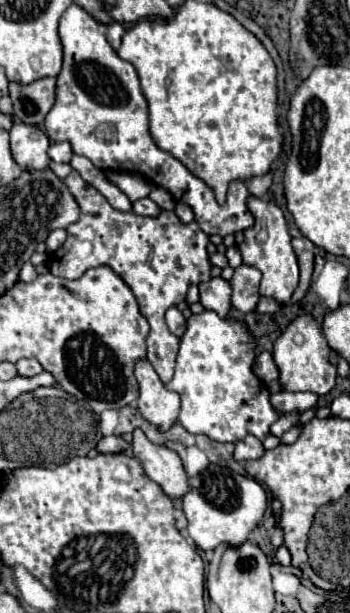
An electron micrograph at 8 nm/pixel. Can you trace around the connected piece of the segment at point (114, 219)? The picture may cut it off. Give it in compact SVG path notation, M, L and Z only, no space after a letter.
M72 171L66 177L66 185L78 199L80 219L66 229L66 243L52 253L48 263L50 273L64 279L78 279L90 267L112 267L132 289L142 315L150 323L150 333L146 337L146 357L160 375L162 383L168 383L174 375L180 339L170 333L164 321L164 313L166 309L186 299L186 291L190 285L210 281L212 263L206 251L210 237L194 221L188 225L180 223L173 211L162 209L157 217L143 217L132 211L118 211L106 201L104 195L100 195L92 185L88 185L78 171Z

